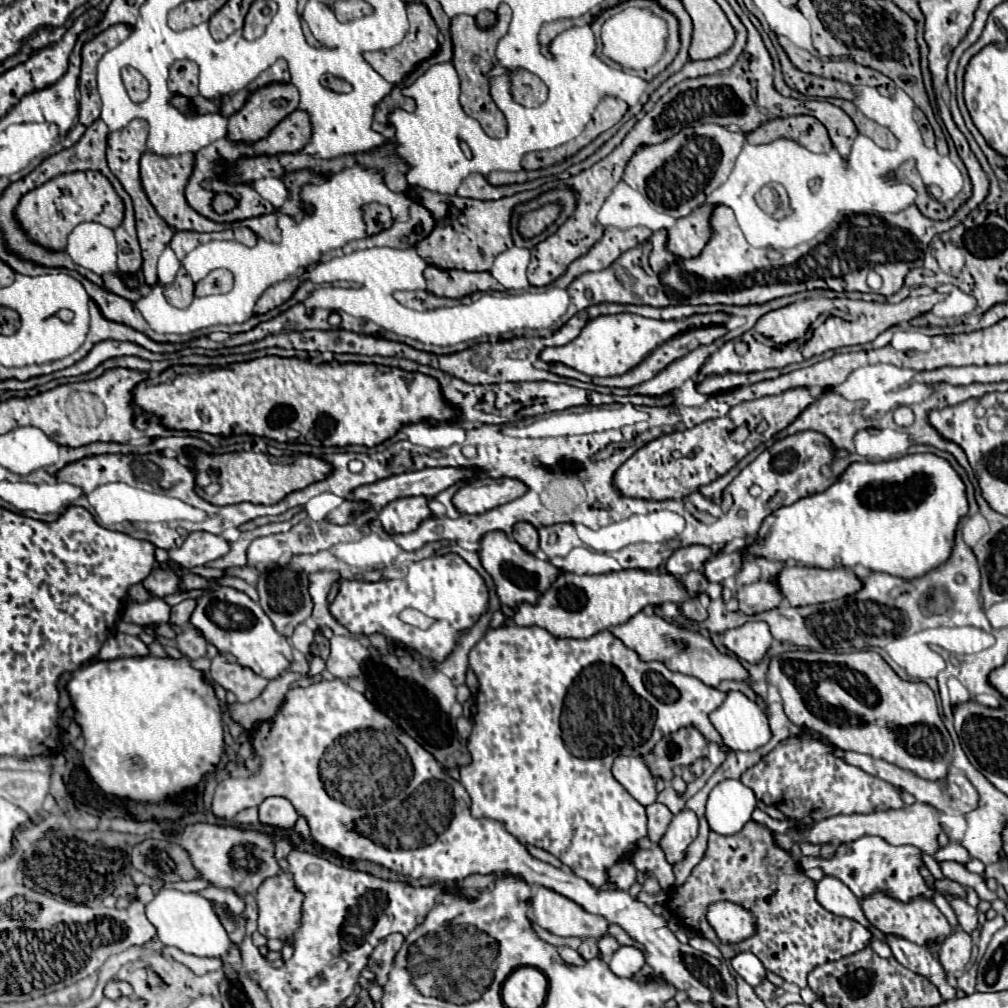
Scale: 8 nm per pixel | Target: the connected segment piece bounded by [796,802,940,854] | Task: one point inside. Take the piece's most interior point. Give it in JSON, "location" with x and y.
{"location":[918,825]}

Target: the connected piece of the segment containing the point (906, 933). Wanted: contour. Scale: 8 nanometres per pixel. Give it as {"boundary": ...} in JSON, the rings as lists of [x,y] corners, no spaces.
{"boundary":[[[874,892],[860,900],[862,912],[868,918],[868,922],[878,928],[884,934],[894,934],[898,938],[906,938],[910,942],[916,942],[924,946],[926,942],[934,942],[930,946],[932,952],[940,948],[940,942],[952,934],[952,928],[946,920],[946,916],[936,908],[936,904],[930,898],[914,898],[914,902],[898,902],[898,898],[890,898],[886,892]]]}

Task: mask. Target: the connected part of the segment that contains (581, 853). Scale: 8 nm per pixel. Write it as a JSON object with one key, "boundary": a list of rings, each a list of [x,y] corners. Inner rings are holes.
{"boundary":[[[538,626],[496,628],[486,632],[486,636],[472,648],[470,668],[480,682],[480,692],[476,694],[478,712],[472,718],[474,728],[468,738],[468,750],[474,754],[474,764],[470,762],[460,768],[460,780],[470,794],[472,816],[502,822],[522,844],[550,852],[594,888],[602,888],[608,882],[608,870],[626,854],[632,854],[632,850],[638,848],[638,840],[646,836],[644,806],[614,780],[610,772],[614,758],[648,754],[656,744],[656,732],[662,732],[664,736],[690,724],[708,740],[718,742],[728,750],[708,720],[708,714],[722,704],[726,694],[692,676],[672,672],[662,662],[640,660],[634,650],[622,646],[622,642],[608,630],[594,634],[594,638],[560,640]],[[580,674],[590,678],[590,700],[594,700],[594,704],[604,704],[604,720],[612,720],[612,732],[608,726],[604,728],[608,746],[604,746],[604,756],[600,758],[576,758],[560,738],[564,696]]]}

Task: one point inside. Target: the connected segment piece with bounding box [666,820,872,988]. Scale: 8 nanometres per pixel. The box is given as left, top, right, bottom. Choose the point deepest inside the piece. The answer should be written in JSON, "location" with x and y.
{"location":[794,934]}

